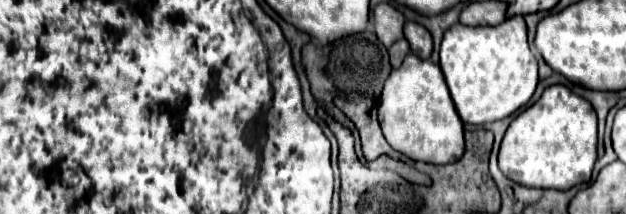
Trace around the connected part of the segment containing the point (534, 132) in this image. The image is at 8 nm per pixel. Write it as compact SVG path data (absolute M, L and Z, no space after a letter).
M564 84L546 88L538 102L512 120L500 144L498 162L506 178L528 188L570 190L590 182L596 162L596 112L592 104Z

